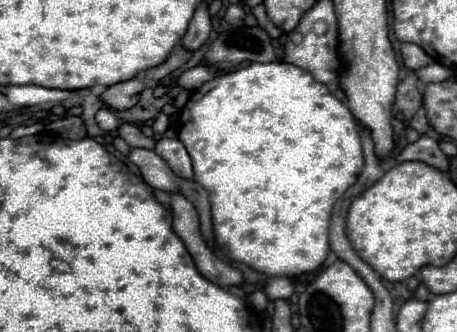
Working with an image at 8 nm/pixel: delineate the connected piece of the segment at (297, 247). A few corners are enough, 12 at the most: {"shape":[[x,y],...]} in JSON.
{"shape":[[241,66],[179,128],[219,248],[317,270],[363,168],[345,102]]}

